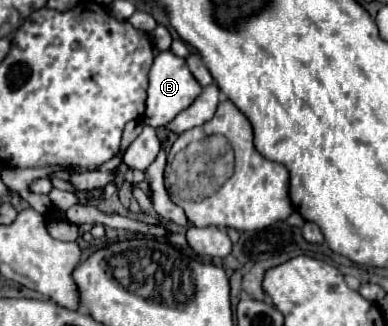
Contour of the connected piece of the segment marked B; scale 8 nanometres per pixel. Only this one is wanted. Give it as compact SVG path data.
M161 52L149 72L149 92L147 92L147 110L145 110L145 122L153 128L167 126L179 112L183 112L191 102L201 94L199 82L193 78L193 74L187 68L187 62L173 52Z

